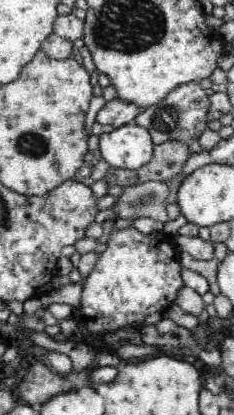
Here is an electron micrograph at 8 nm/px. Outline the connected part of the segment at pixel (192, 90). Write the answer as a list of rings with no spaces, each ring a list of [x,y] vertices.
[[[198,82],[185,83],[173,89],[161,103],[141,111],[133,123],[145,127],[151,133],[155,145],[169,141],[182,141],[188,144],[193,152],[194,145],[198,145],[198,137],[207,129],[210,107],[210,97]]]

